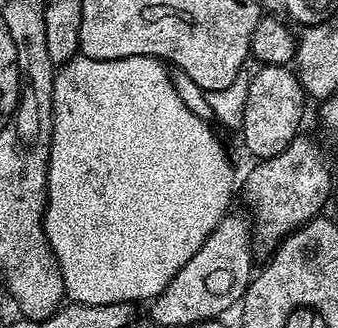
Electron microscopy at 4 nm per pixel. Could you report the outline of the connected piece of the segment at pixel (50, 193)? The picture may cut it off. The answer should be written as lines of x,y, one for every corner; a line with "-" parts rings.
78,55
56,70
53,79
53,134
49,144
44,223
45,234
61,268
65,295
70,302
78,305
106,305
120,301
142,303
156,299
183,267
183,263
187,263
187,259
191,259
191,255
203,247
207,235
211,235
221,218
230,212
229,200
233,197
233,169
229,166
229,157
220,139
213,134
213,127
210,122
199,119
199,115
187,111
183,99
179,99
175,91
170,70
156,57
100,61

